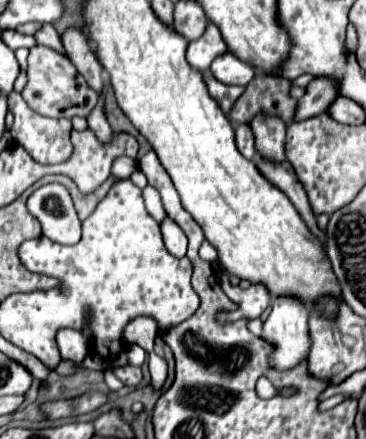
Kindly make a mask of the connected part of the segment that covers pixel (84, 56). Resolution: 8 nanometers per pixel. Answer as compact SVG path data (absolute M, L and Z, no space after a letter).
M67 28L61 34L61 42L63 42L63 48L65 48L69 60L79 70L79 74L85 76L85 80L91 88L101 92L101 88L103 88L103 78L101 78L103 68L101 68L99 60L95 58L87 36L79 28Z

